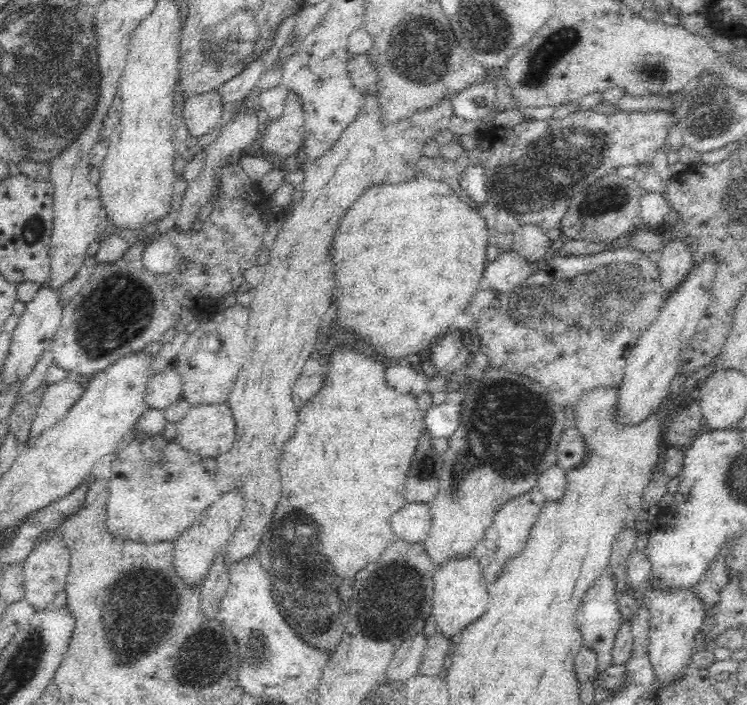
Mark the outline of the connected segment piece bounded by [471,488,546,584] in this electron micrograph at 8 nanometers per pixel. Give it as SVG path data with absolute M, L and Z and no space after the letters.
M534 488L519 494L517 497L512 497L497 510L492 519L492 524L486 529L482 540L475 544L475 548L471 552L473 558L478 559L478 565L480 565L483 577L487 579L489 584L492 584L502 574L508 558L515 557L518 553L521 553L545 500L546 497L539 489Z

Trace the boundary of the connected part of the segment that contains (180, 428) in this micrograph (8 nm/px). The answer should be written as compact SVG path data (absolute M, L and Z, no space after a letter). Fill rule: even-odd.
M227 401L218 404L199 404L190 406L187 413L177 425L177 437L175 442L194 455L200 458L216 458L219 454L225 453L232 448L236 439L236 424L234 415L230 410Z

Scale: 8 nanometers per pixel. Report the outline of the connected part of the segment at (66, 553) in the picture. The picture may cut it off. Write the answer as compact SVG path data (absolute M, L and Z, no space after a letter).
M56 534L50 540L43 540L36 543L30 554L23 560L23 577L25 578L24 598L40 611L49 608L57 592L66 586L68 574L70 572L70 551L64 544L61 537Z

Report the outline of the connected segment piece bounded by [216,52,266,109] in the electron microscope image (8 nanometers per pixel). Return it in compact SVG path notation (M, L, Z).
M266 52L252 59L236 76L218 87L216 91L222 98L223 105L231 108L246 99L256 86L256 82L264 74L263 66Z

